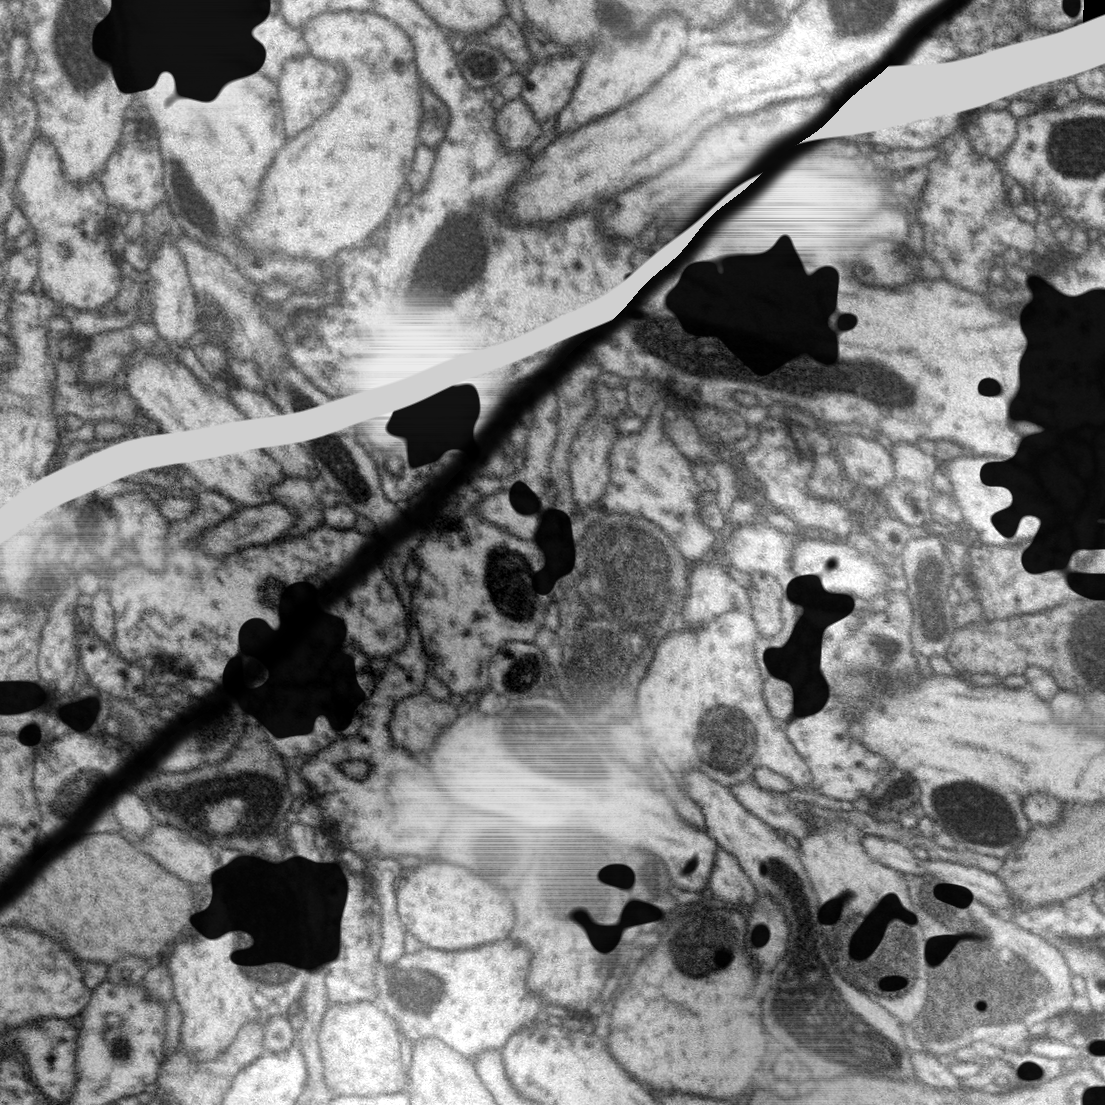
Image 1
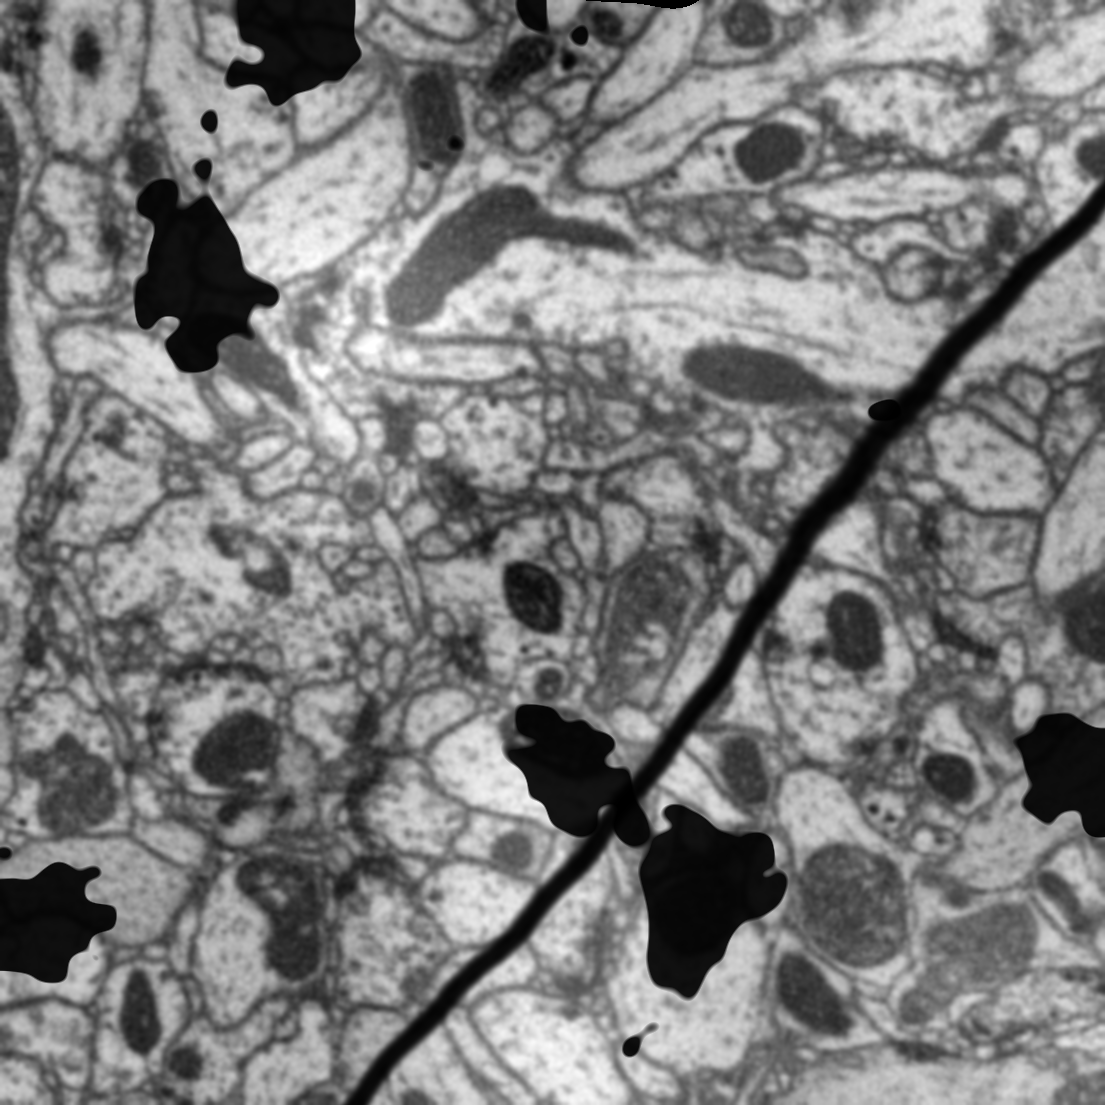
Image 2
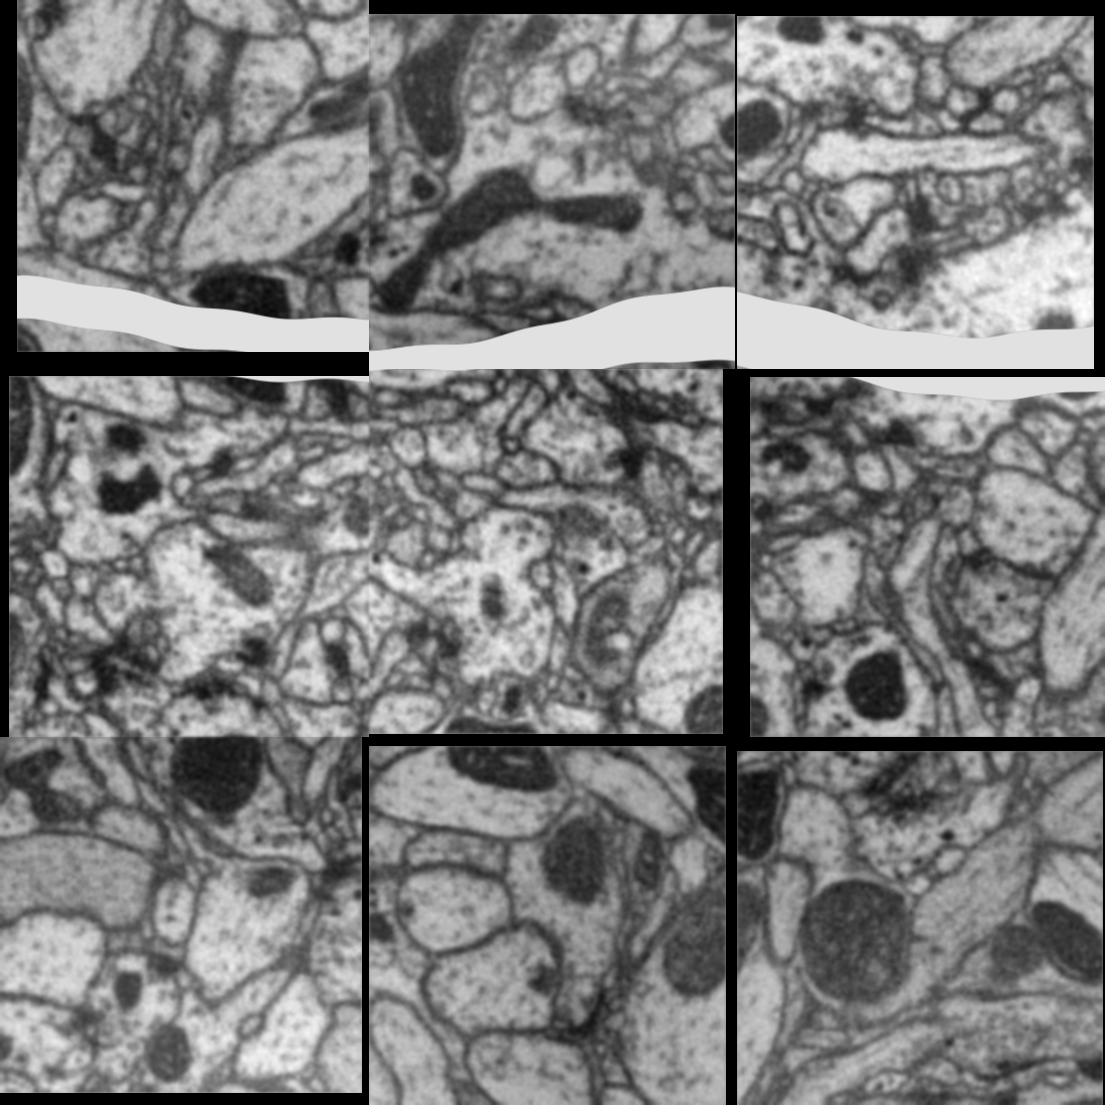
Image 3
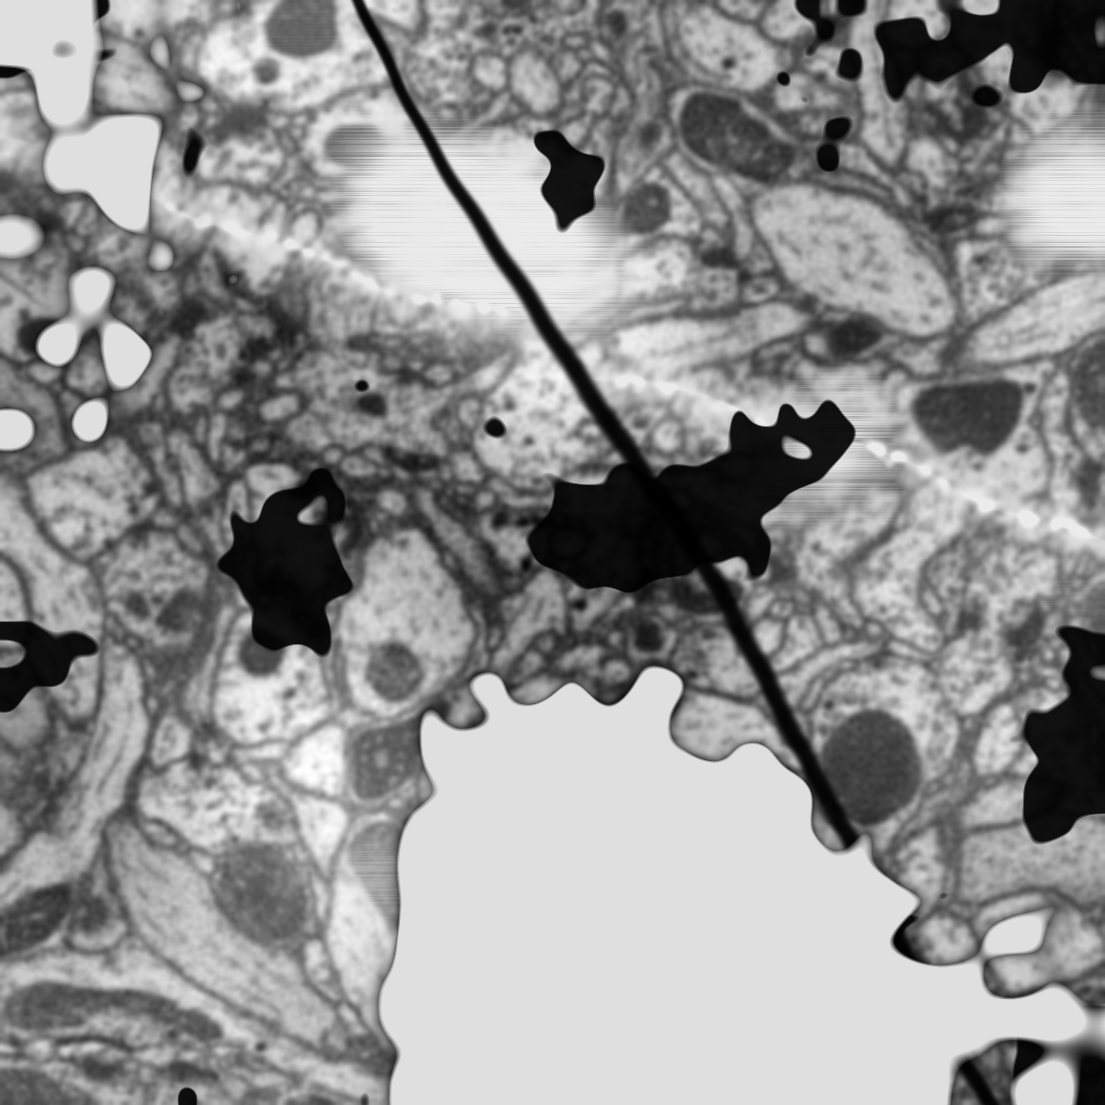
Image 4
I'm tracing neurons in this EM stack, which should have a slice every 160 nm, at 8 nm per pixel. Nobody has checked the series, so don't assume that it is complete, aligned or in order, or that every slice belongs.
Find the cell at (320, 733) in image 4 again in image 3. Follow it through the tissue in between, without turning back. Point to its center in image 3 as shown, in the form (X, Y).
(852, 946)

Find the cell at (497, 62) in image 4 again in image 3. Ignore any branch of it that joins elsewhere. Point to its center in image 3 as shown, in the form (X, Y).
(578, 68)

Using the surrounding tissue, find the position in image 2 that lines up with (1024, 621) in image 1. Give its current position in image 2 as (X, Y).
(1003, 587)

